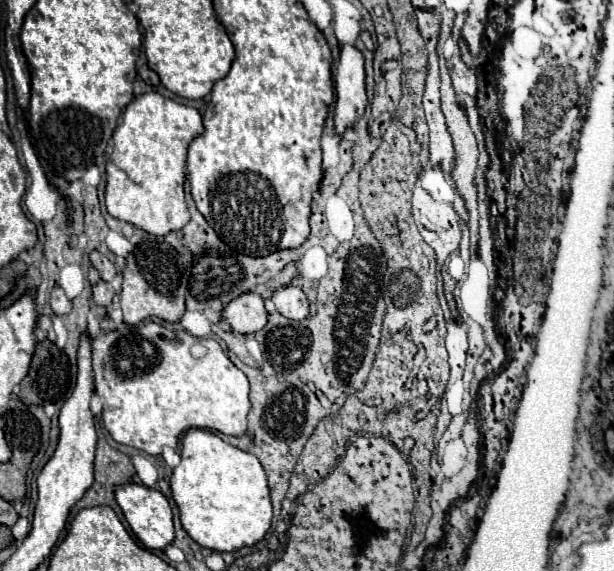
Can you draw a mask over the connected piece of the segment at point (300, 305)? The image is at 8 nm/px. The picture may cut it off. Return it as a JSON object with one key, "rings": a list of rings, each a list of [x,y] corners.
{"rings":[[[288,285],[282,291],[278,291],[272,297],[272,301],[276,305],[276,311],[288,319],[300,321],[300,319],[306,319],[310,313],[310,305],[308,305],[306,295],[302,293],[300,287],[294,287],[294,285]]]}

